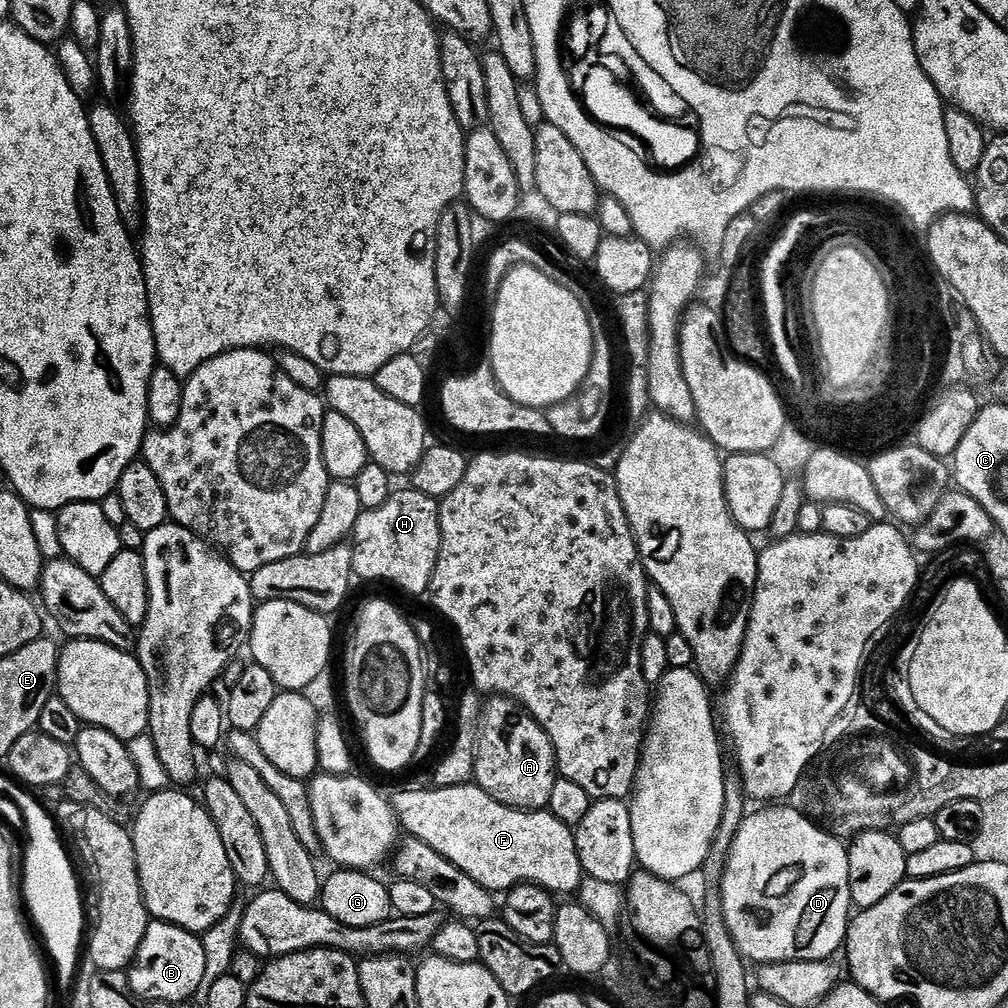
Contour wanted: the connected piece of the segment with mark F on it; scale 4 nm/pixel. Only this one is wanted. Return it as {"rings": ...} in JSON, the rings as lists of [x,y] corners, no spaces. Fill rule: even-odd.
{"rings":[[[475,782],[449,788],[427,787],[412,788],[409,792],[400,792],[396,797],[391,797],[390,803],[396,811],[399,827],[403,831],[405,828],[408,831],[405,833],[411,839],[426,842],[430,850],[438,850],[442,858],[454,862],[458,870],[470,874],[474,882],[478,882],[489,892],[504,894],[509,888],[525,882],[539,884],[553,894],[572,892],[579,886],[582,869],[576,849],[575,831],[562,823],[551,810],[511,808],[486,794],[486,790],[482,790]]]}

